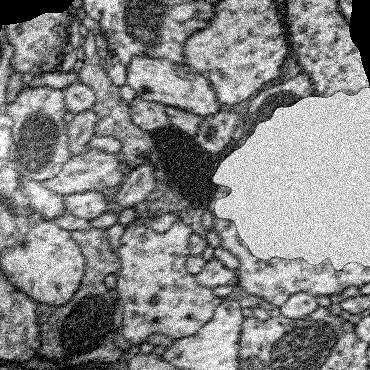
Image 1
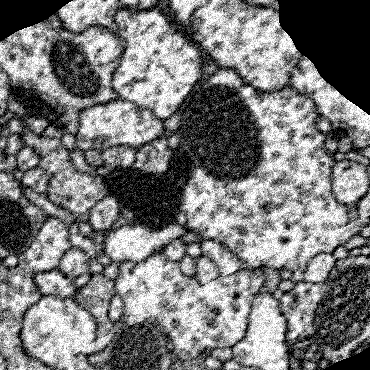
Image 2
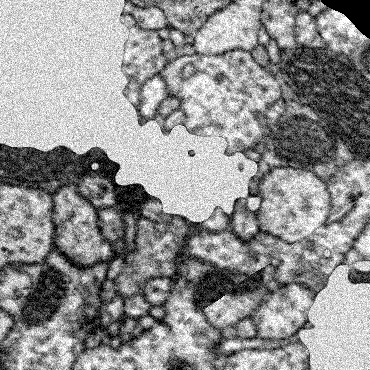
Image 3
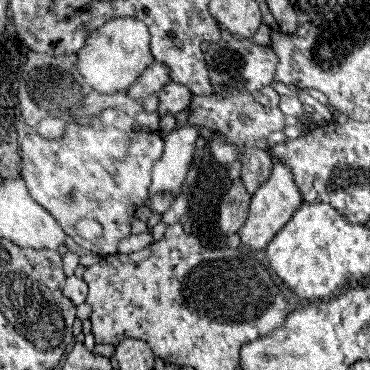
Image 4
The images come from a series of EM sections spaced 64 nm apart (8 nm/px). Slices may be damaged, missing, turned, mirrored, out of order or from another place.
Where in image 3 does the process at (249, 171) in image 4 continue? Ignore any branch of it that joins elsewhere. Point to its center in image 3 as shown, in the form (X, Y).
(110, 224)

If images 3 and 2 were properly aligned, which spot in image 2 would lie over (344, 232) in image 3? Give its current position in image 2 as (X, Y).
(8, 330)

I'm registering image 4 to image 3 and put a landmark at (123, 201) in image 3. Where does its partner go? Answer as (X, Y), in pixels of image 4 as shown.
(229, 179)

